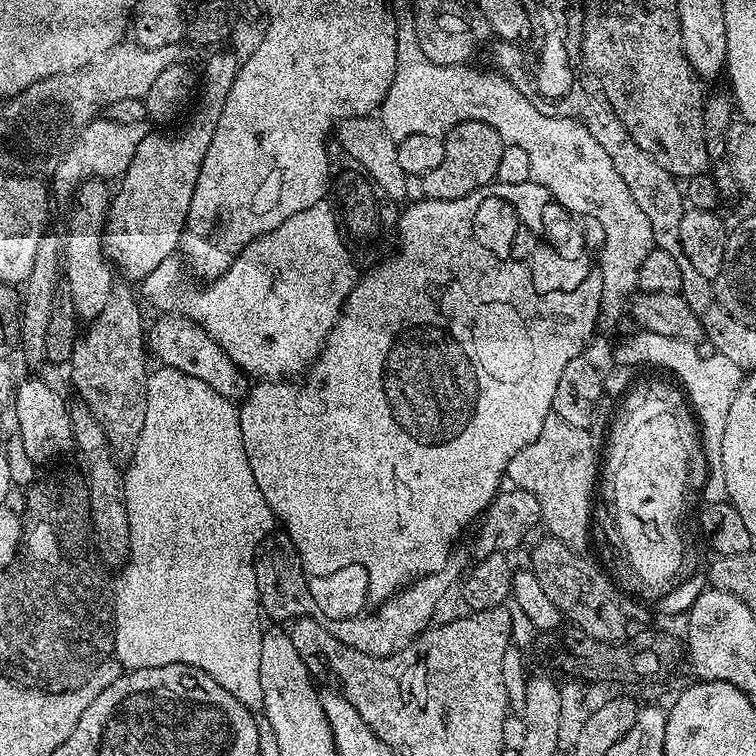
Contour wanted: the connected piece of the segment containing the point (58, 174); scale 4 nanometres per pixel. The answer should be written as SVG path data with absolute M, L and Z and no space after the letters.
M97 118L89 122L76 135L72 147L61 156L55 172L50 177L50 192L55 203L57 200L60 204L71 205L76 189L85 181L99 178L105 182L112 182L123 176L130 166L130 158L134 158L134 150L138 150L141 135L142 128L139 124L127 124L107 118Z

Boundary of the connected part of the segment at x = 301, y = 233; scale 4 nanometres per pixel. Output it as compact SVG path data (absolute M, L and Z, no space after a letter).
M321 202L310 206L310 210L302 210L290 218L286 218L286 222L282 222L282 226L278 226L273 232L267 232L265 236L258 237L250 246L246 246L240 251L238 258L224 271L223 276L205 283L203 285L204 289L201 292L188 281L188 276L190 277L189 269L179 255L166 258L166 262L161 262L155 270L150 270L150 274L142 281L145 298L157 308L155 310L157 313L179 314L181 317L190 320L193 324L198 324L200 327L206 329L212 335L212 339L216 341L216 344L222 346L225 354L240 367L241 372L245 376L259 378L261 381L299 377L301 373L316 363L320 349L328 341L328 335L332 333L333 326L336 325L341 312L344 311L344 303L347 302L348 296L352 292L352 287L355 286L358 279L358 271L356 272L356 268L358 269L357 261L354 259L347 243L342 239L342 228L338 223L337 213L334 211L333 205L329 204L328 202Z

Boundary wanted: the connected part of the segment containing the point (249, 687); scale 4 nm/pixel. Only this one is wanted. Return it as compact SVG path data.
M160 366L160 367L157 367L157 369L158 369L158 370L157 370L157 372L156 372L156 369L155 369L155 371L153 371L153 372L152 372L152 373L151 373L151 375L149 375L149 378L148 378L148 416L147 416L147 417L146 417L146 419L144 419L144 421L143 421L143 422L142 422L142 434L141 434L141 435L140 435L140 437L138 437L138 438L137 438L137 439L136 439L136 443L135 443L135 445L134 445L134 447L133 447L133 449L132 449L132 451L131 451L131 453L130 453L130 459L132 459L132 465L130 465L130 466L129 466L129 468L128 468L128 472L127 472L127 468L126 468L126 471L125 471L125 472L124 472L124 473L123 473L123 476L122 476L122 479L123 479L123 481L124 481L124 506L125 506L125 508L126 508L126 514L127 514L127 515L128 515L128 526L129 526L129 529L130 529L130 551L129 551L129 554L128 554L128 559L127 559L127 561L126 561L126 563L125 563L125 564L124 564L124 565L123 565L123 567L121 567L121 568L120 568L120 569L119 569L119 572L120 572L120 571L121 571L121 572L120 572L120 577L118 577L118 578L117 578L117 580L116 580L116 577L115 577L115 580L114 580L114 637L115 637L115 655L116 655L116 658L117 658L117 659L118 659L118 661L119 661L119 662L120 662L120 664L121 664L121 665L124 665L124 666L151 666L151 665L153 665L153 664L194 664L194 665L196 665L196 671L198 671L198 672L205 672L205 673L206 673L206 674L210 674L210 678L211 678L211 679L212 679L212 680L213 680L213 681L214 681L214 682L218 682L218 686L219 686L219 687L220 687L220 688L227 688L227 690L228 690L228 695L229 695L229 696L236 696L236 697L237 697L237 698L238 698L238 702L242 702L242 703L243 703L243 704L244 704L244 703L246 703L246 702L247 702L247 701L248 701L248 700L256 700L256 684L262 684L262 682L256 682L256 679L257 679L257 678L258 678L258 654L257 654L257 653L256 653L256 644L257 644L257 642L259 642L259 640L260 640L260 634L261 634L261 631L262 631L262 628L261 628L261 625L259 625L259 626L258 626L258 625L256 625L256 623L258 623L258 622L259 622L259 620L260 620L260 616L261 616L261 617L262 617L262 609L261 609L261 607L260 607L260 595L259 595L259 594L258 594L258 593L256 593L256 592L255 592L255 591L254 591L254 577L253 577L253 575L252 575L252 561L253 561L253 559L254 559L254 553L255 553L255 550L256 550L256 547L257 547L257 545L259 545L259 544L260 544L260 541L261 541L261 539L262 539L262 538L263 538L263 537L265 537L265 536L267 536L267 535L268 535L268 533L269 533L269 531L270 531L270 525L268 525L268 520L269 520L269 521L270 521L270 513L269 513L269 510L268 510L268 503L267 503L267 502L266 502L266 498L262 498L262 497L261 497L261 496L260 496L260 491L259 491L259 490L258 490L258 482L254 482L254 481L253 481L253 480L252 480L252 471L251 471L251 470L250 470L250 462L249 462L249 461L248 461L248 459L246 459L246 458L245 458L245 456L244 456L244 447L243 447L243 446L242 446L242 430L241 430L241 429L240 429L240 425L239 425L239 423L238 423L238 408L237 408L237 405L236 405L236 404L235 404L235 403L233 403L233 401L231 401L231 400L227 400L227 399L226 399L226 397L225 397L225 396L223 396L223 395L222 395L222 394L218 394L218 390L214 390L214 389L213 389L213 388L211 388L211 387L210 387L210 385L208 385L208 384L207 384L207 383L206 383L206 382L202 382L202 381L201 381L201 380L199 380L199 379L198 379L198 378L194 378L194 377L193 377L193 376L187 376L187 375L186 375L186 374L182 374L182 373L181 373L181 372L179 372L179 371L178 371L178 370L174 370L174 369L173 369L173 368L165 368L165 367L163 367L163 366Z

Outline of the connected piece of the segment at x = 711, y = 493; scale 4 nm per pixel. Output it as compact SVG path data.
M636 330L616 348L616 360L620 364L653 364L673 372L675 383L682 389L698 425L698 440L704 443L704 460L708 463L708 477L704 480L704 500L710 504L722 504L728 499L726 473L722 470L722 434L726 431L726 414L730 414L730 402L738 394L738 386L744 381L745 371L721 352L703 356L691 340L666 338L666 334L654 334Z

